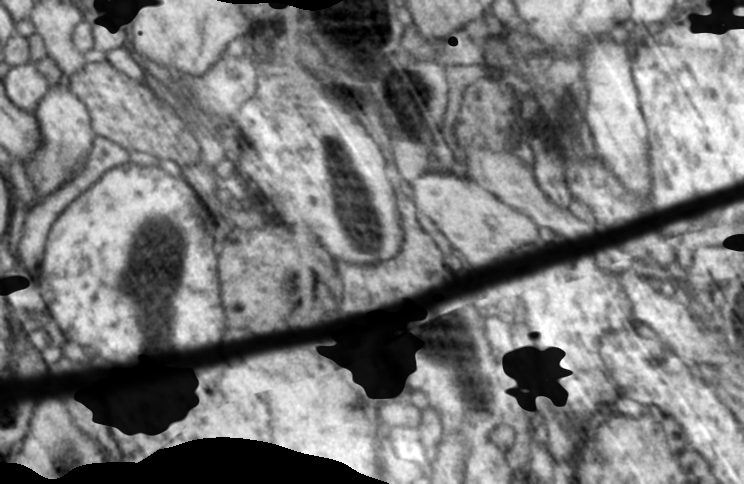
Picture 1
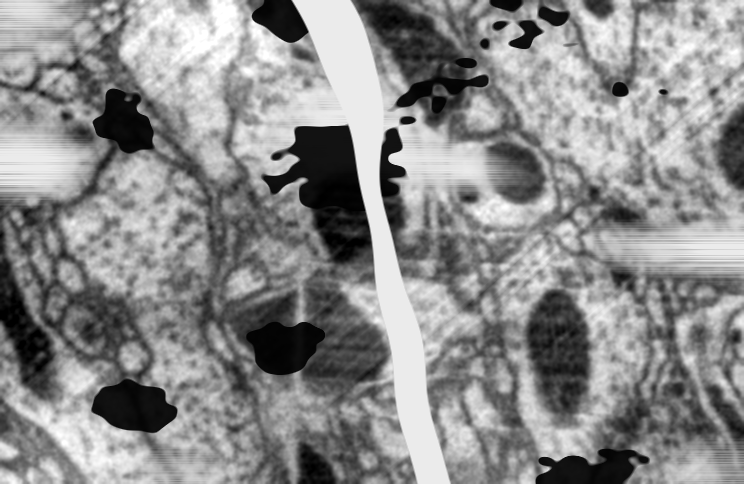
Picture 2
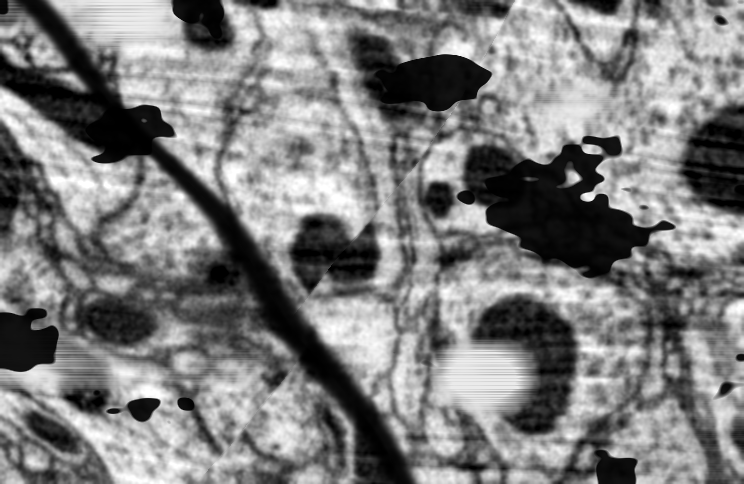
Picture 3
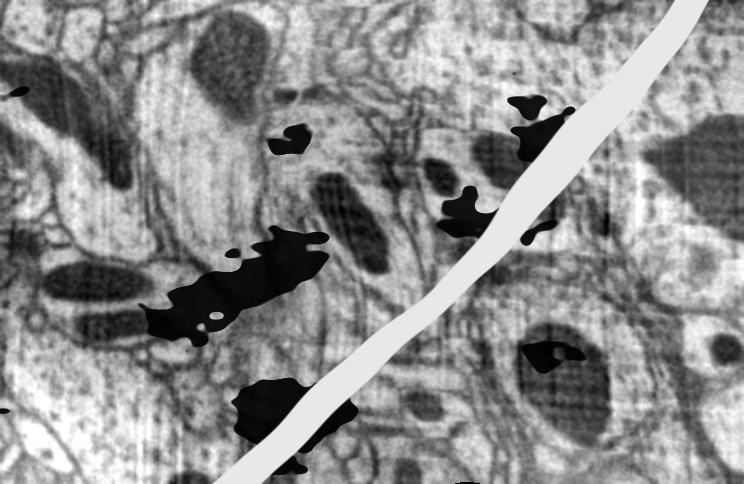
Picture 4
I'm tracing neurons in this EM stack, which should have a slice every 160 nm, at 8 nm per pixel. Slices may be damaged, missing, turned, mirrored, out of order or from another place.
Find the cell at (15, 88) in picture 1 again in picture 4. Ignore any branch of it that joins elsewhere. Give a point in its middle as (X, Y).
(31, 20)

